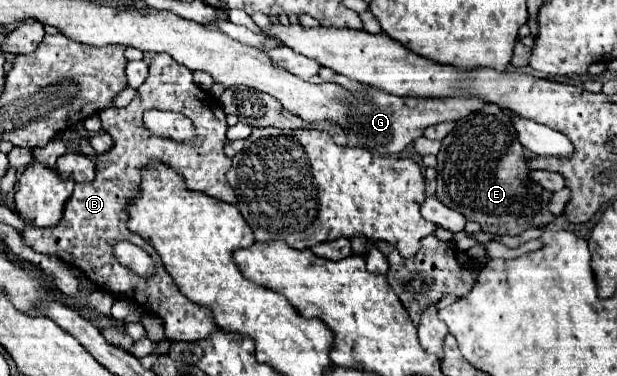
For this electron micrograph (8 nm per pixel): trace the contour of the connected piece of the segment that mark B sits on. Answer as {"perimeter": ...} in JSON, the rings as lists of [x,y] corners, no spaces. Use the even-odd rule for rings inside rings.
{"perimeter":[[[145,52],[143,58],[149,66],[147,80],[139,86],[139,96],[131,100],[125,108],[105,108],[99,112],[99,118],[103,122],[103,128],[107,134],[113,136],[115,146],[101,154],[97,160],[97,178],[93,182],[81,182],[75,184],[73,196],[65,202],[63,218],[59,224],[49,228],[37,228],[29,220],[25,220],[25,230],[21,232],[23,242],[41,254],[51,254],[67,262],[69,266],[81,270],[87,280],[91,280],[97,288],[109,292],[111,296],[121,296],[125,300],[135,302],[141,310],[151,312],[163,320],[165,334],[169,340],[203,340],[211,336],[219,326],[215,324],[211,310],[201,308],[201,304],[195,304],[187,300],[173,284],[173,278],[165,272],[165,266],[159,258],[159,254],[153,248],[153,260],[159,260],[157,272],[153,278],[143,280],[137,274],[125,270],[119,262],[113,258],[113,246],[119,240],[129,240],[137,244],[139,248],[149,248],[149,244],[133,234],[127,228],[129,212],[127,206],[131,200],[141,196],[141,170],[151,160],[161,160],[169,168],[173,168],[177,174],[185,178],[185,184],[189,190],[203,192],[207,196],[213,196],[223,202],[235,204],[235,192],[225,180],[225,172],[231,168],[231,158],[223,152],[227,142],[227,122],[225,112],[215,104],[213,96],[209,92],[203,92],[193,82],[193,72],[189,68],[183,68],[179,62],[171,60],[165,52]],[[143,110],[169,110],[169,112],[181,112],[189,116],[197,128],[197,144],[187,146],[173,140],[151,136],[143,128]]]}

